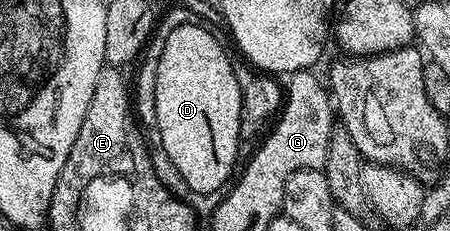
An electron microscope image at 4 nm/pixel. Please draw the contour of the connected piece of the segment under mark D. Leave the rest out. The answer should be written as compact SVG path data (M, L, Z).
M198 23L175 27L175 31L167 35L167 43L163 43L163 55L157 57L155 71L155 132L161 140L161 149L166 159L173 164L174 171L185 180L186 187L193 193L213 193L221 188L224 190L234 176L237 145L242 144L241 92L235 79L233 61L203 25Z

